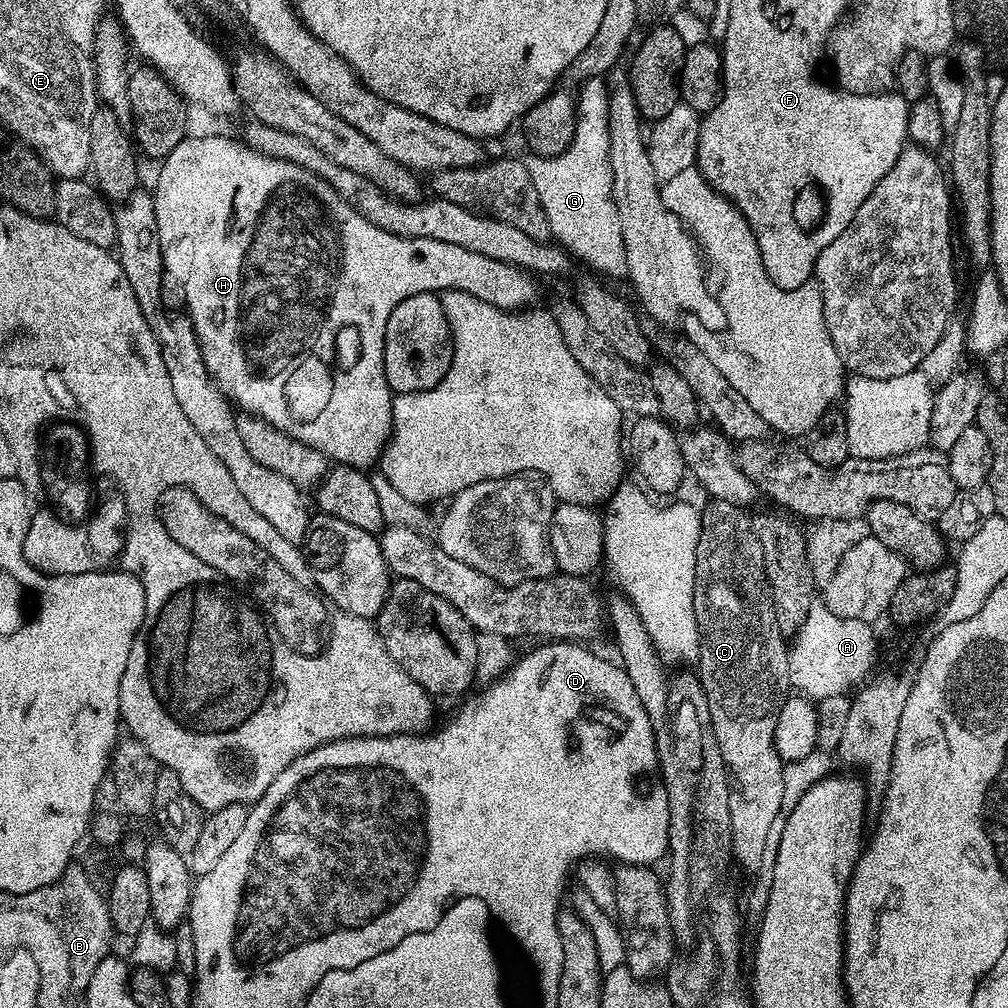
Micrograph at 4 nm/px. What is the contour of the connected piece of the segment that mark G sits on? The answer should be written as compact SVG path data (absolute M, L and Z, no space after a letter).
M597 78L588 80L580 90L576 102L576 129L568 148L557 156L538 156L535 154L527 157L526 163L534 190L542 202L542 210L547 214L551 227L560 237L559 243L573 257L585 260L592 268L605 272L608 276L627 277L626 270L626 242L622 238L622 218L618 218L618 206L612 193L612 171L610 170L610 130L608 129L608 102L609 89L604 88L605 81Z

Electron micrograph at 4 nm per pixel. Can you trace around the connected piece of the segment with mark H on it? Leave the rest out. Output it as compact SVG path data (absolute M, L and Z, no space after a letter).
M189 135L182 142L178 142L178 146L174 146L174 150L170 150L170 154L165 156L159 165L160 177L156 180L156 188L154 187L154 210L158 214L158 238L162 246L164 271L171 279L173 276L184 291L183 307L192 320L194 334L198 338L202 358L206 362L206 370L212 375L212 380L227 400L231 400L241 413L265 420L284 436L318 450L323 456L328 457L329 461L349 464L351 468L361 470L371 469L383 456L388 439L392 437L394 393L386 382L384 373L384 335L386 322L394 306L419 292L439 294L454 288L474 294L474 298L482 298L484 302L490 302L503 312L528 310L535 305L532 303L536 300L537 277L523 268L517 268L515 264L498 262L494 258L474 254L450 242L390 234L374 226L374 222L362 218L358 210L354 210L332 186L315 176L313 172L307 172L294 162L270 158L248 147L239 139L236 140L231 140L228 136Z

